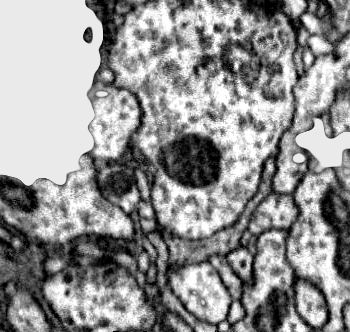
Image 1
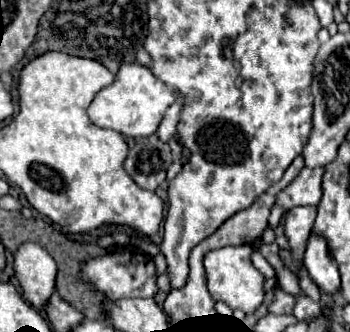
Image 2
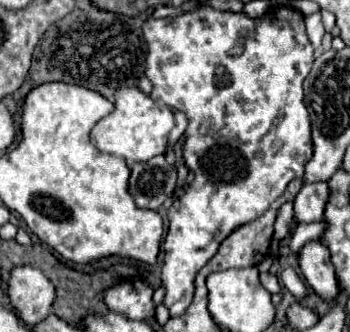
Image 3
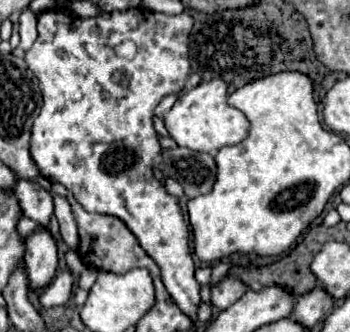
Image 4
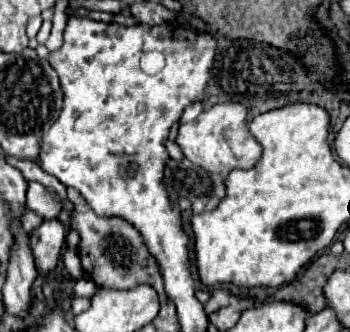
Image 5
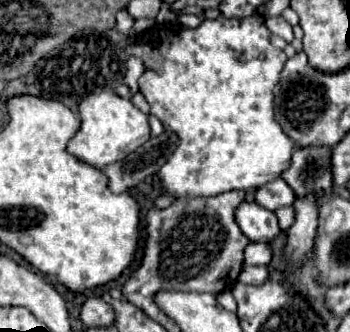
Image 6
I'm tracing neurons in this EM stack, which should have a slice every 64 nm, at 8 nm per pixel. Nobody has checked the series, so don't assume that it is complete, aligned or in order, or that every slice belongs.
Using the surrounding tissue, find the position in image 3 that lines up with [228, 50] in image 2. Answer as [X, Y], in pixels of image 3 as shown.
[223, 71]

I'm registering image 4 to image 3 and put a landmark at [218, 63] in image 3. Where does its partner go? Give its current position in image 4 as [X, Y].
[123, 58]

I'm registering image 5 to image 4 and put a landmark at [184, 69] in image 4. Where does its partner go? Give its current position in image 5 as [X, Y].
[208, 86]

